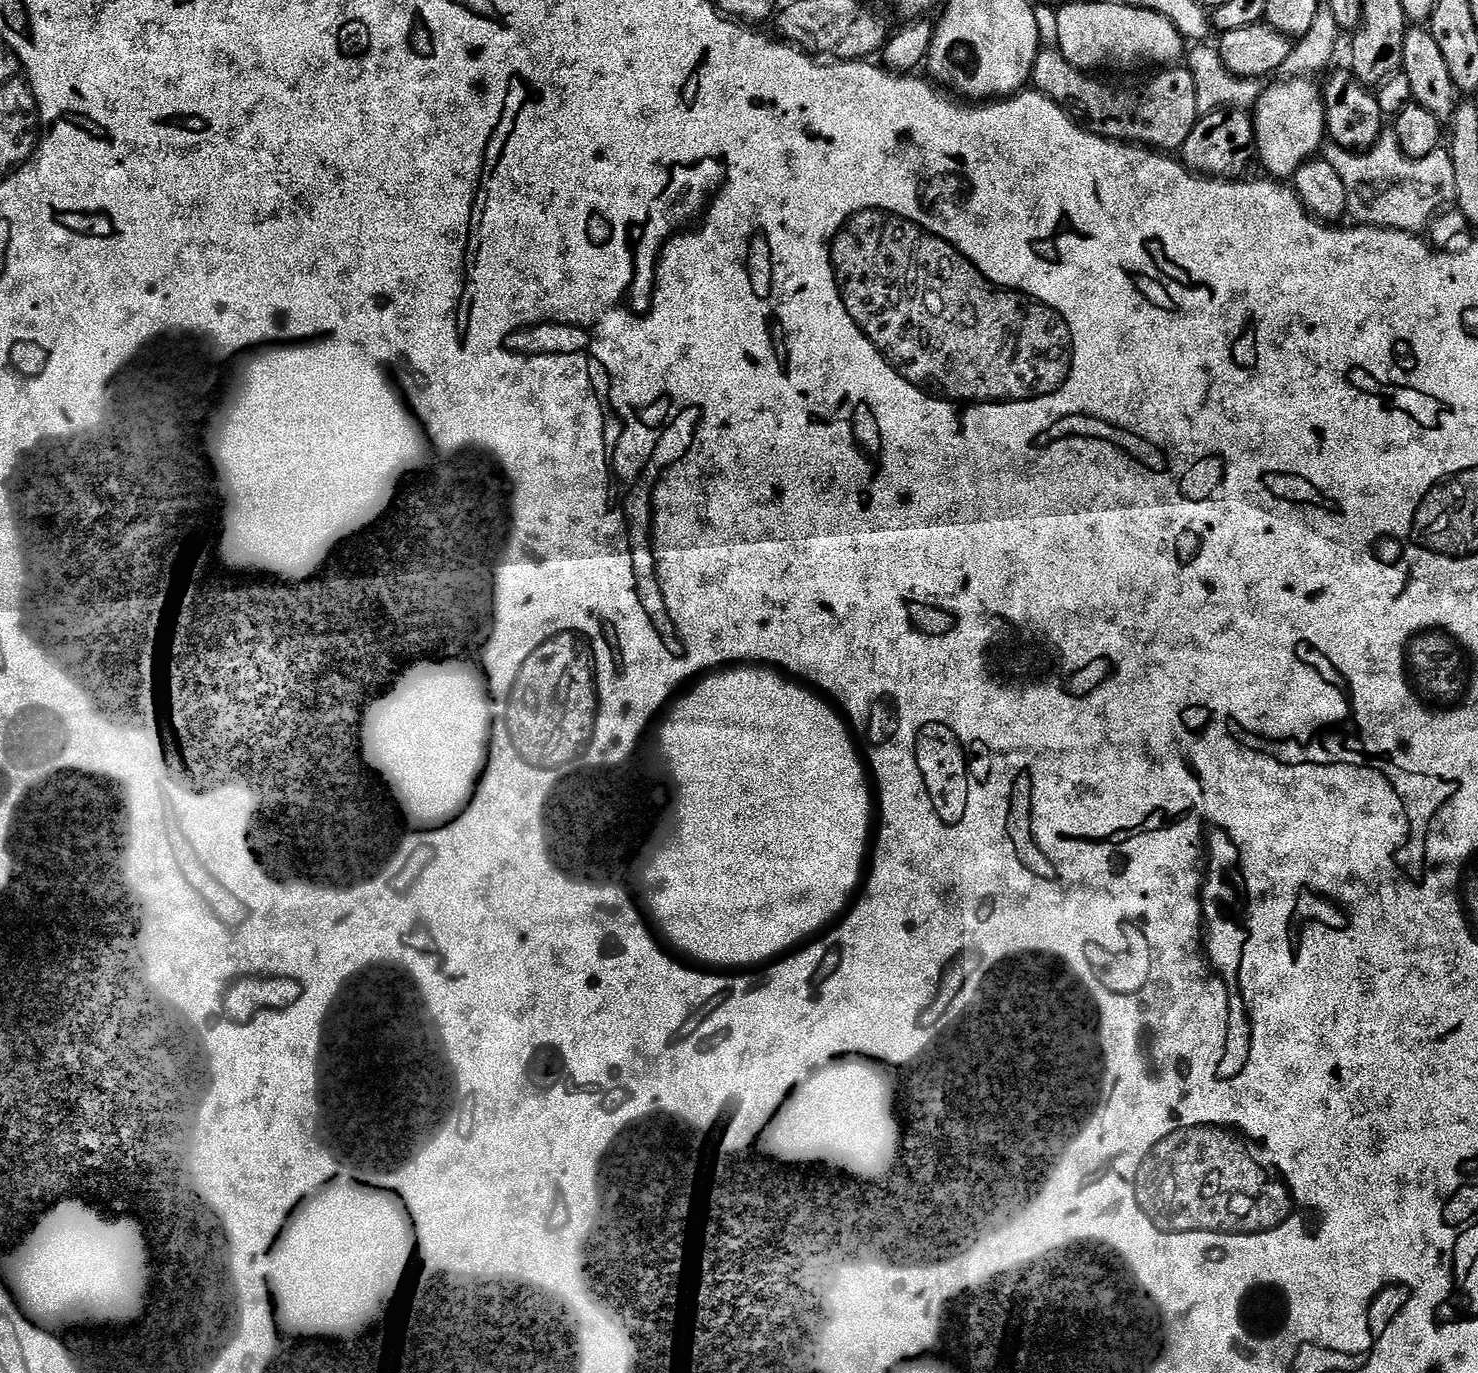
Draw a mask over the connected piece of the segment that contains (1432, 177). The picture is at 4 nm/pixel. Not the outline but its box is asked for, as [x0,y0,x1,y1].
[1326,134,1456,234]

